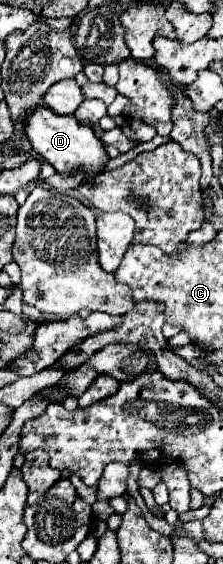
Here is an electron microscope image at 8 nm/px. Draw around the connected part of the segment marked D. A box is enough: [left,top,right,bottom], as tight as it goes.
[23,104,109,182]

